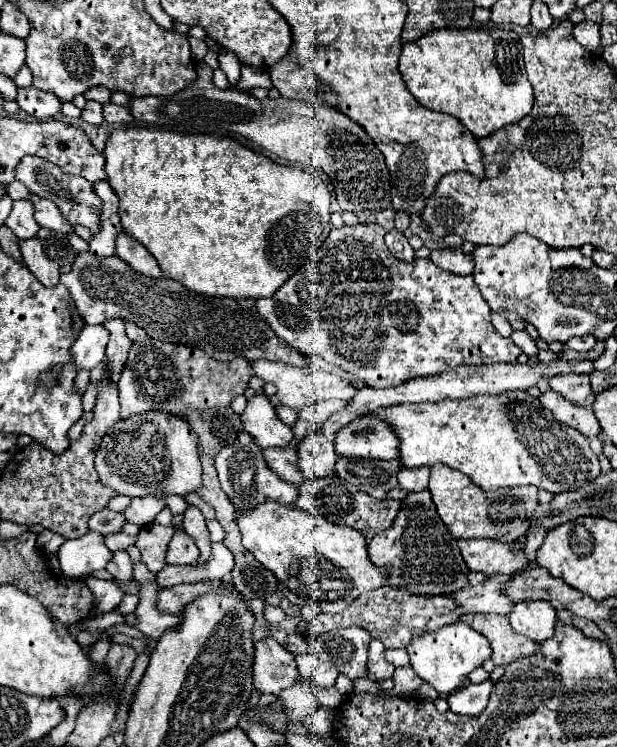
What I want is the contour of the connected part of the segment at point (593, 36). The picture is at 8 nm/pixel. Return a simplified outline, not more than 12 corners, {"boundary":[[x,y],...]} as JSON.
{"boundary":[[573,25],[573,39],[587,51],[599,53],[599,25]]}

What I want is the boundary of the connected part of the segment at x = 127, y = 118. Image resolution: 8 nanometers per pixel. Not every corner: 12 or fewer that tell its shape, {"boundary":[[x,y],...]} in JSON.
{"boundary":[[103,105],[107,123],[131,123],[133,115],[129,107]]}

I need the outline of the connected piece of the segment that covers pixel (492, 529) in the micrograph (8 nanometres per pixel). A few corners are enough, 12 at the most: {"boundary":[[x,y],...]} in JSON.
{"boundary":[[435,463],[429,491],[455,539],[525,535],[537,487],[487,499]]}

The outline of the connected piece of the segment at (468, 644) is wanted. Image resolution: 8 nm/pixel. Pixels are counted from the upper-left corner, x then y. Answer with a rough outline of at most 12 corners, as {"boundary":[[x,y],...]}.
{"boundary":[[457,621],[413,639],[411,667],[441,695],[491,657],[481,633]]}

